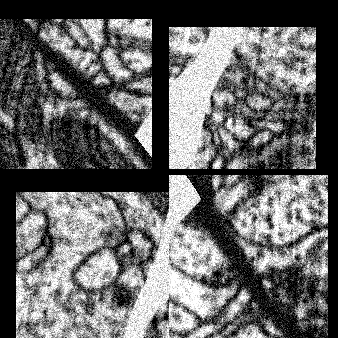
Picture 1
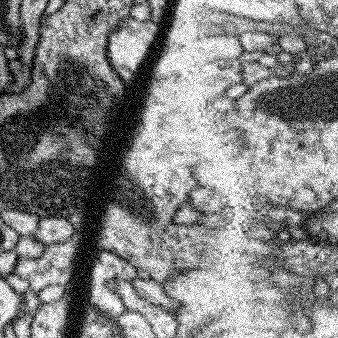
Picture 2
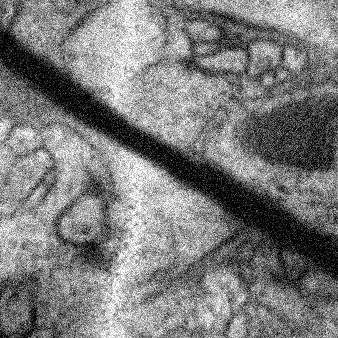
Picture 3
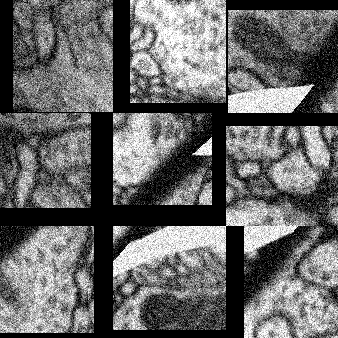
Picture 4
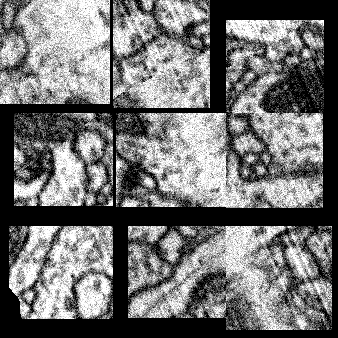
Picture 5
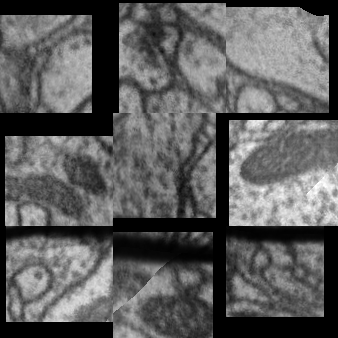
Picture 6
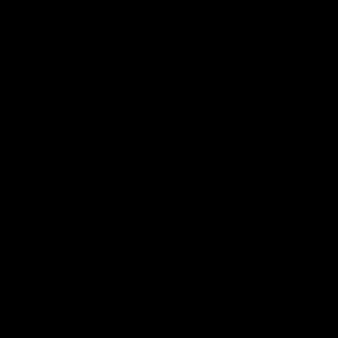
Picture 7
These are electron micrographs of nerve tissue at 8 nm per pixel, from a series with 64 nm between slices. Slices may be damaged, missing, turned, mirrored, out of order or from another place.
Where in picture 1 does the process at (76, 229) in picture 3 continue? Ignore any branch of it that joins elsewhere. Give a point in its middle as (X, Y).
(101, 271)

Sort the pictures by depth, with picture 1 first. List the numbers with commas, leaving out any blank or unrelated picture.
1, 2, 3, 4, 5, 6

